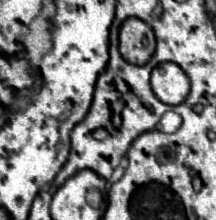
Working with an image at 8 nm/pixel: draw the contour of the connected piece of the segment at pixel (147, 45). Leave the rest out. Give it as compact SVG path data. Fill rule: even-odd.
M127 18L119 30L119 52L127 62L143 66L155 52L151 26L139 18Z

